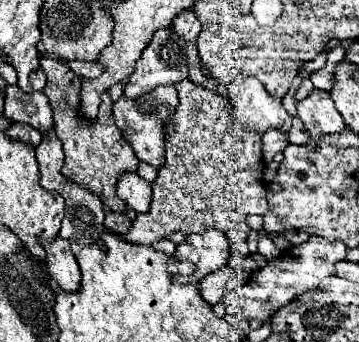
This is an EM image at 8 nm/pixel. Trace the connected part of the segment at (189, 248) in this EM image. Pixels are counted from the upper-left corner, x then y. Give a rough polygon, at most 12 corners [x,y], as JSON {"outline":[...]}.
{"outline":[[219,230],[191,234],[173,258],[197,266],[193,284],[219,270],[229,256],[229,242]]}

